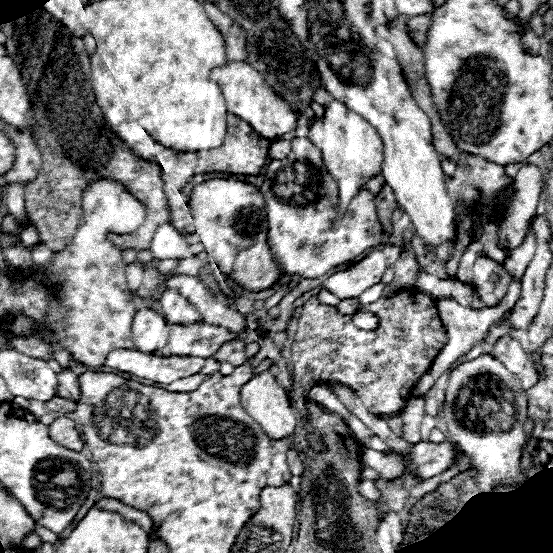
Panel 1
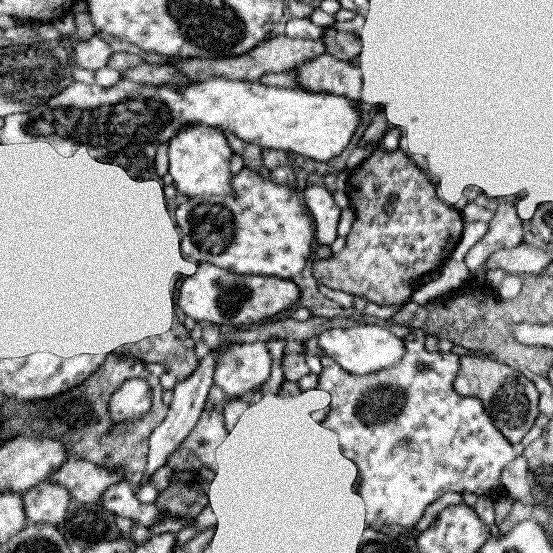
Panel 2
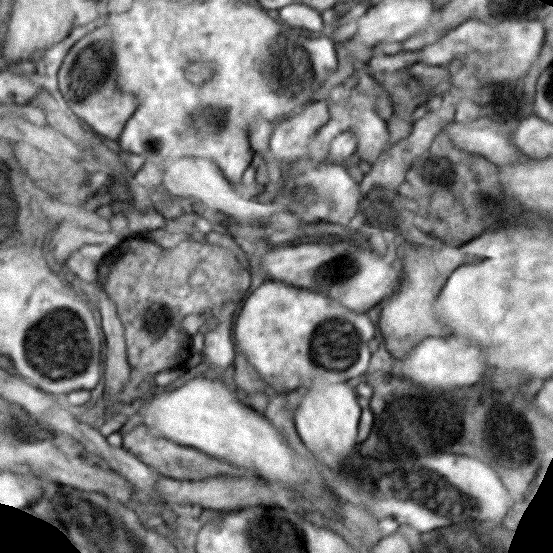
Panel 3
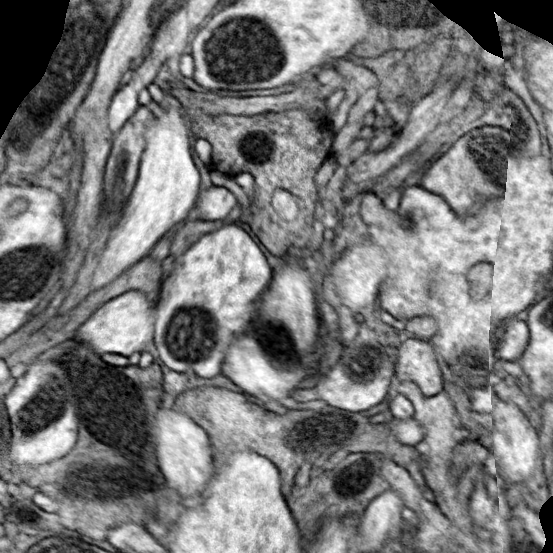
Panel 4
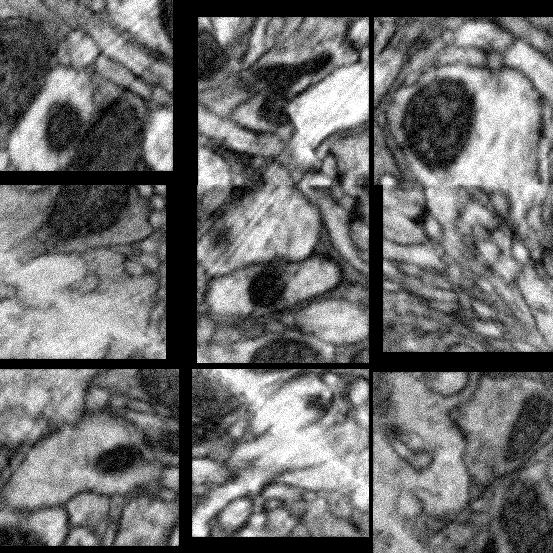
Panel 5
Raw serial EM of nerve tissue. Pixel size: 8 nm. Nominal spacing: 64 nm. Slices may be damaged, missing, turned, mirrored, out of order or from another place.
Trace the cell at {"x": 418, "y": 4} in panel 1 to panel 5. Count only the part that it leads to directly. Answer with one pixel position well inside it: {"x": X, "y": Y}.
{"x": 83, "y": 51}

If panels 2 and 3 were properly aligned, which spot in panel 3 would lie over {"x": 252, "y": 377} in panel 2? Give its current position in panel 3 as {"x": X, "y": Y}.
{"x": 314, "y": 181}

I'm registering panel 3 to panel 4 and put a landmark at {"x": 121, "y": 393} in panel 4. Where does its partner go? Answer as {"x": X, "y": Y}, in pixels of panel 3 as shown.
{"x": 401, "y": 414}

